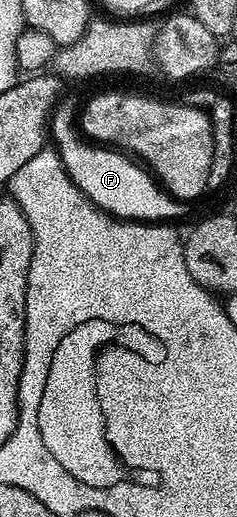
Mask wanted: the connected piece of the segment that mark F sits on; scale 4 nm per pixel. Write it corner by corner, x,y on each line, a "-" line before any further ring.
63,98
56,103
49,120
49,132
53,140
55,136
54,147
63,159
71,181
103,211
121,220
136,222
175,222
182,214
184,205
160,187
154,175
142,163
122,151
96,146
80,135
77,131
77,104
75,108
73,101

